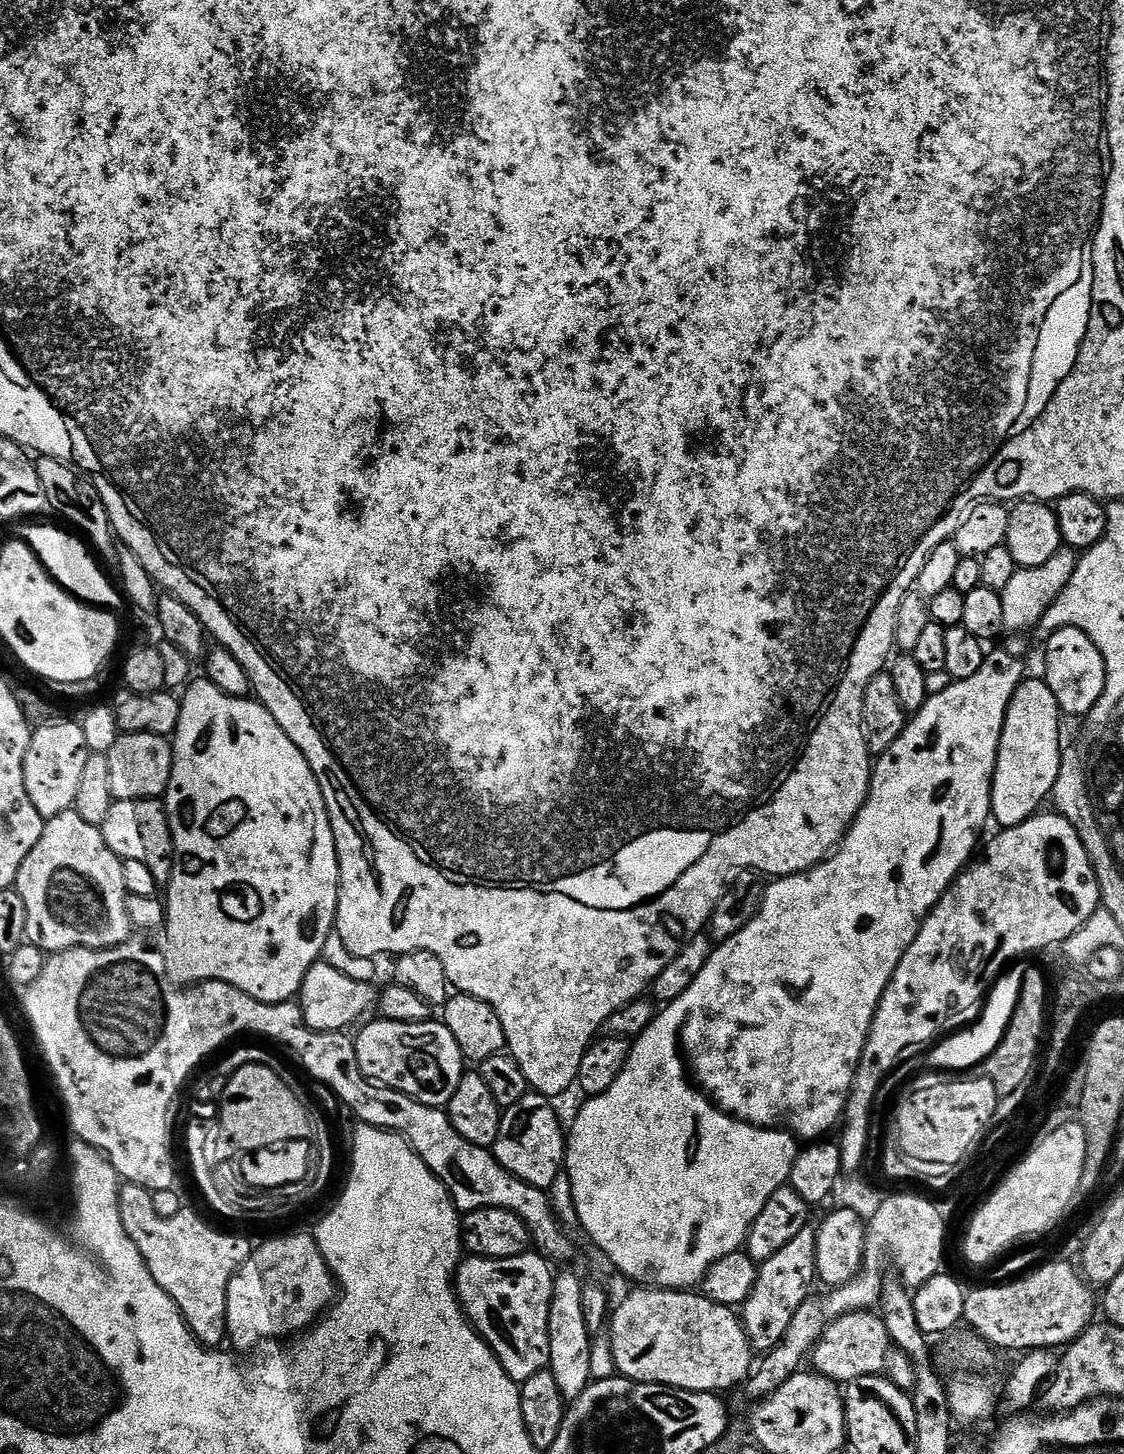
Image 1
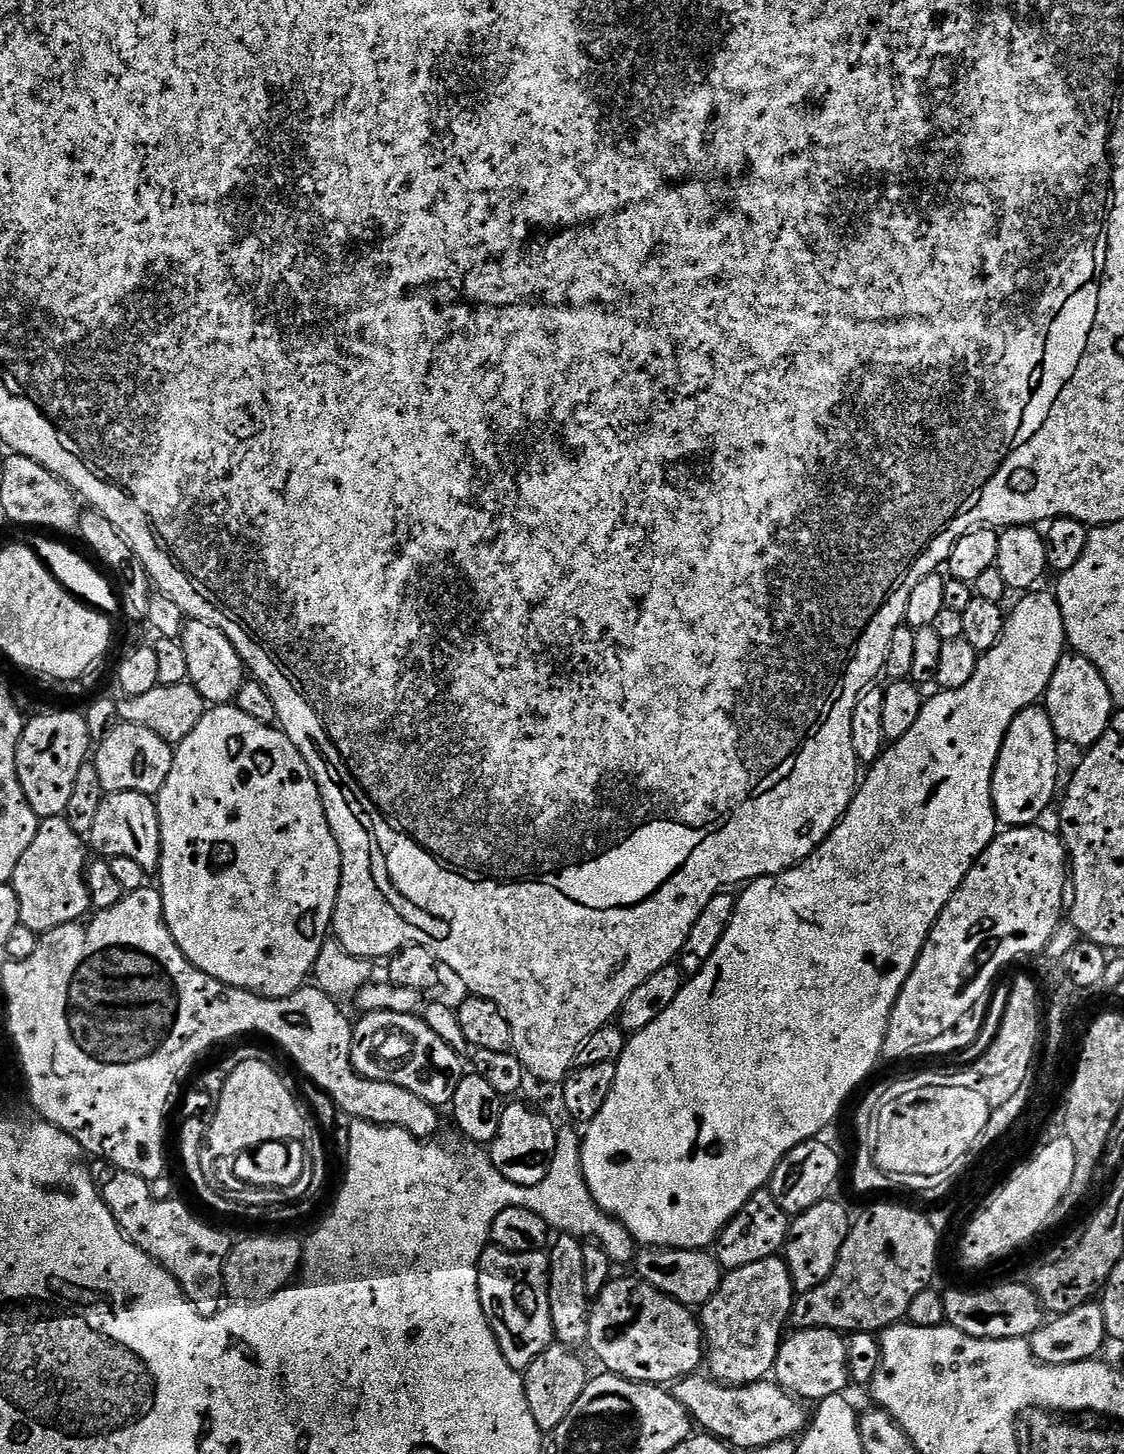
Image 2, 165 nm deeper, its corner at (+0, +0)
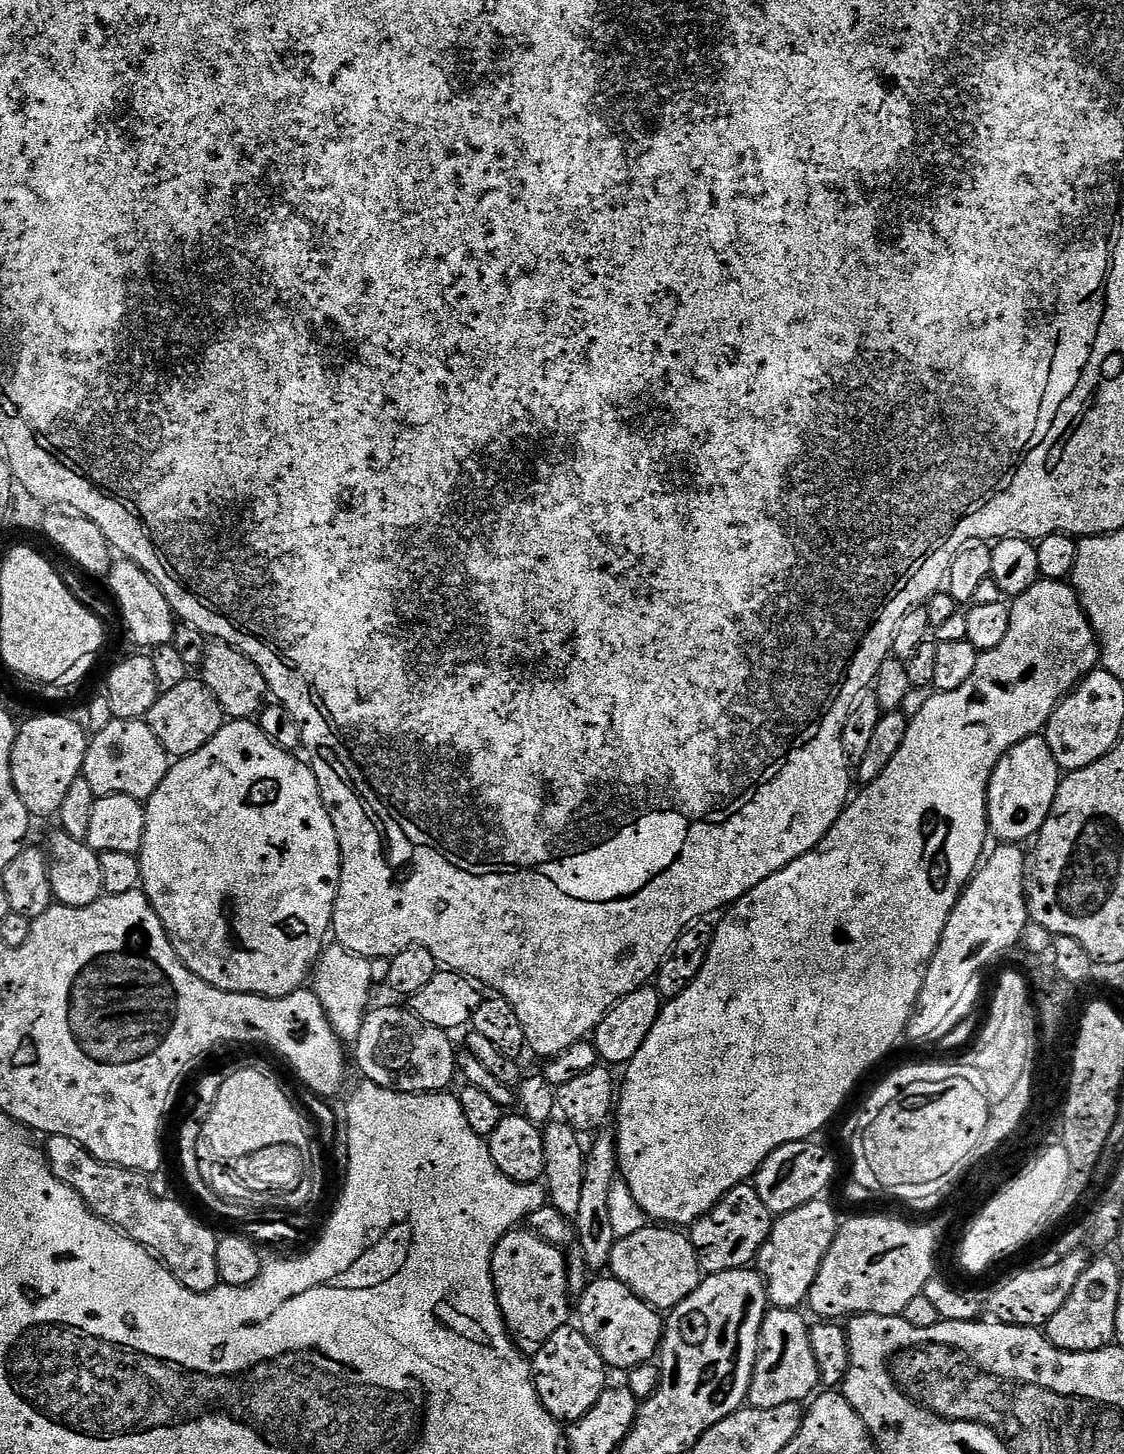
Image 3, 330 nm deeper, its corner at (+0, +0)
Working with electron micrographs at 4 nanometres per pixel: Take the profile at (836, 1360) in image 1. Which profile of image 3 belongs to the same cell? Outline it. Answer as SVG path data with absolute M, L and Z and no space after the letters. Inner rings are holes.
M769 1307L768 1313L764 1315L760 1353L748 1391L747 1403L751 1407L773 1408L798 1404L807 1401L821 1387L819 1366L811 1345L810 1324L800 1314L795 1308Z

